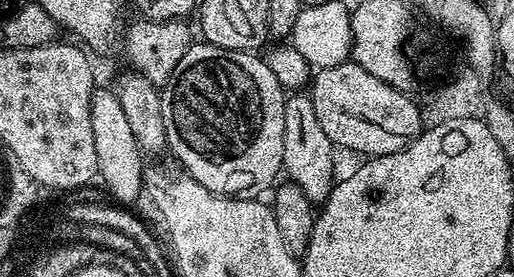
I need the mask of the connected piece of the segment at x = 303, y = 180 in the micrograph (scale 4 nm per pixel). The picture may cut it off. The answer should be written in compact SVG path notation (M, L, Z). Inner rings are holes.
M292 92L284 100L284 131L282 132L283 169L287 177L313 204L327 202L337 177L332 167L334 147L330 136L322 132L322 124L318 124L318 116L314 116L314 104L311 97L304 92Z

